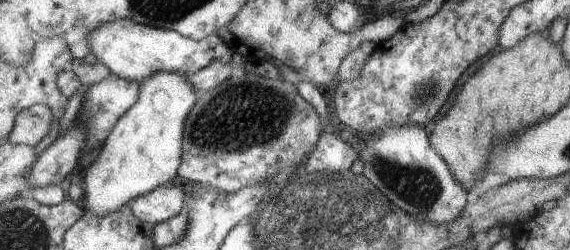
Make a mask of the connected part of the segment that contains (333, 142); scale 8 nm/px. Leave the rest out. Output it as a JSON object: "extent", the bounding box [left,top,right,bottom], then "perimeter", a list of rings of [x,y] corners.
{"extent":[308,132,360,172],"perimeter":[[[324,132],[308,171],[347,172],[356,159],[360,159],[360,153],[350,143],[345,143],[336,134]]]}

